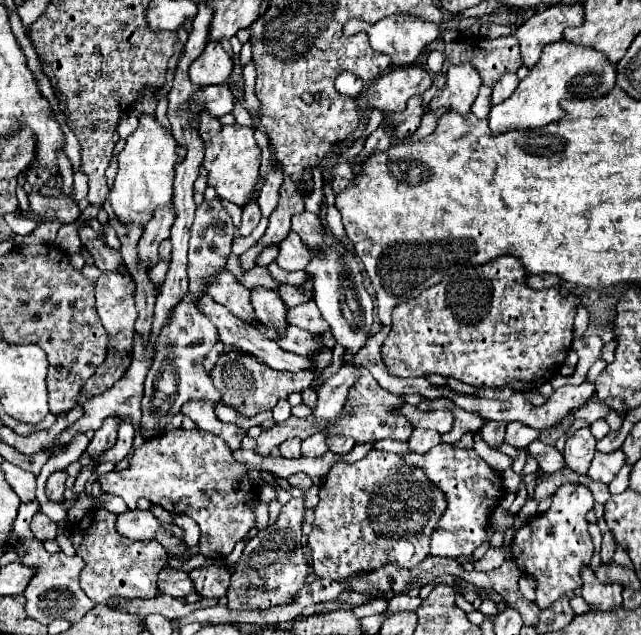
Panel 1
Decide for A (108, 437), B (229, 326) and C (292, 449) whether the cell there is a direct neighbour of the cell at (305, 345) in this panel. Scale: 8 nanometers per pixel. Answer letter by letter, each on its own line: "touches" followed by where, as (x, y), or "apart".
A: apart
B: touches (277, 342)
C: apart

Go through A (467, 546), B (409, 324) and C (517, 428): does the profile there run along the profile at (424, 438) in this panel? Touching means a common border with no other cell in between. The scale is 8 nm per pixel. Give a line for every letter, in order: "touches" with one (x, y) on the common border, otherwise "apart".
A: touches (427, 450)
B: apart
C: apart

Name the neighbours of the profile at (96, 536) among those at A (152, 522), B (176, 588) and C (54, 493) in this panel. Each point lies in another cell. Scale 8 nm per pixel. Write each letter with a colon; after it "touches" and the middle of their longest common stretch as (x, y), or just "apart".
A: touches (133, 539)
B: touches (157, 579)
C: apart

